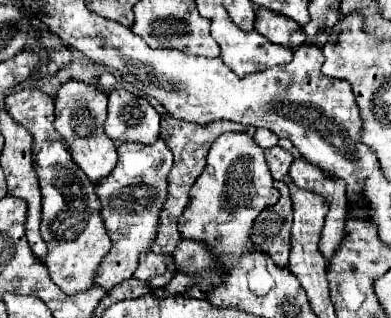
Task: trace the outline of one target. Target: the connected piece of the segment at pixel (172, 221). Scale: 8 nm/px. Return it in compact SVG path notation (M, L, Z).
M168 113L162 115L162 127L160 127L160 139L166 141L166 145L170 147L170 151L174 153L174 167L168 175L168 199L164 203L164 209L160 213L160 229L158 235L154 239L152 251L154 253L172 254L178 243L182 241L182 235L178 231L178 217L184 213L184 209L190 203L190 189L194 185L194 181L200 177L204 165L206 165L206 155L210 145L214 143L214 139L218 135L222 135L224 131L248 131L248 127L232 123L232 121L212 121L208 125L196 125L196 123L188 123L182 119L176 119Z

